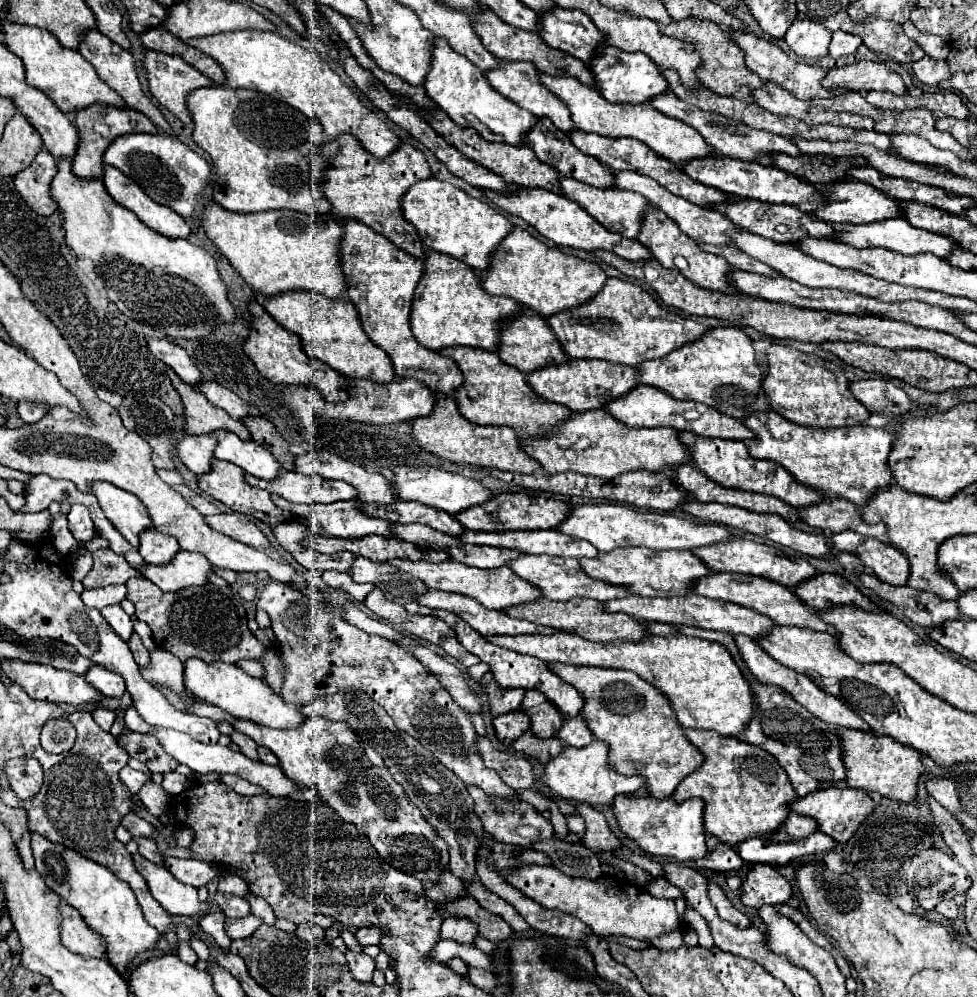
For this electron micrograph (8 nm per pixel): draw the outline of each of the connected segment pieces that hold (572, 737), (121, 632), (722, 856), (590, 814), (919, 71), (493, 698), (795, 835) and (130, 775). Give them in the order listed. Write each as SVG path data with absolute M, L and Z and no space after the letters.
M575 717L573 721L565 721L565 725L555 735L563 745L571 747L585 747L593 741L593 735L585 729L585 721Z
M109 605L105 609L101 609L101 615L107 619L107 623L113 627L113 631L127 641L129 633L133 633L133 623L129 619L129 615L121 609L121 605Z
M715 837L707 839L707 851L709 855L697 861L699 869L711 869L711 871L737 871L745 865L745 861L741 861L741 857L737 857L737 851L721 841L717 841Z
M577 805L577 811L585 819L585 835L583 835L585 847L605 851L615 851L619 847L619 839L609 831L605 817L597 809L593 809L591 805Z
M927 55L913 63L913 73L925 85L939 85L939 81L943 81L945 77L951 77L945 61L939 61Z
M493 679L485 683L485 693L489 701L489 713L493 717L517 711L517 705L521 705L521 697L525 695L523 689L513 689L513 691L505 689L505 693L501 693L501 689L497 689Z
M789 813L777 831L769 835L771 841L795 841L801 837L809 837L817 831L817 825L809 821L809 817L797 817L797 813Z
M123 767L119 775L121 775L121 781L129 787L131 793L137 793L139 787L147 781L147 775L145 775L145 773L135 771L135 769L131 769L131 767Z

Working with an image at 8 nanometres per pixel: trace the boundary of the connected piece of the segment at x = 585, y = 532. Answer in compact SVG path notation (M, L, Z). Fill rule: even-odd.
M579 503L569 509L569 515L555 527L557 531L585 539L589 541L599 553L607 553L621 545L633 545L633 547L649 547L655 551L661 549L695 549L703 545L713 545L731 539L729 531L723 525L715 523L693 523L683 517L675 515L663 515L655 511L643 511L633 509L625 505L613 505L613 503Z

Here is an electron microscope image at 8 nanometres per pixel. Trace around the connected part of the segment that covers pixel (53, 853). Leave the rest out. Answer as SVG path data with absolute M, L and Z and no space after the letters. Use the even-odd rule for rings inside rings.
M39 833L31 835L31 849L33 849L33 857L35 857L35 867L43 875L45 883L63 901L67 901L71 907L75 907L83 915L85 923L89 923L89 927L93 927L97 933L103 935L103 939L107 941L109 963L127 979L129 977L127 963L137 953L153 949L153 945L161 937L157 933L157 929L145 921L141 907L139 907L133 891L129 889L129 885L123 883L121 879L117 879L115 873L111 873L111 869L101 867L99 863L95 863L59 843L53 843Z

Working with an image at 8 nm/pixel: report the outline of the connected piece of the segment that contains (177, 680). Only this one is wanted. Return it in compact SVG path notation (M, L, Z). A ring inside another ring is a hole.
M163 648L155 649L154 659L146 669L140 672L149 683L159 683L169 687L175 693L181 693L183 687L183 663L175 657L169 655Z

